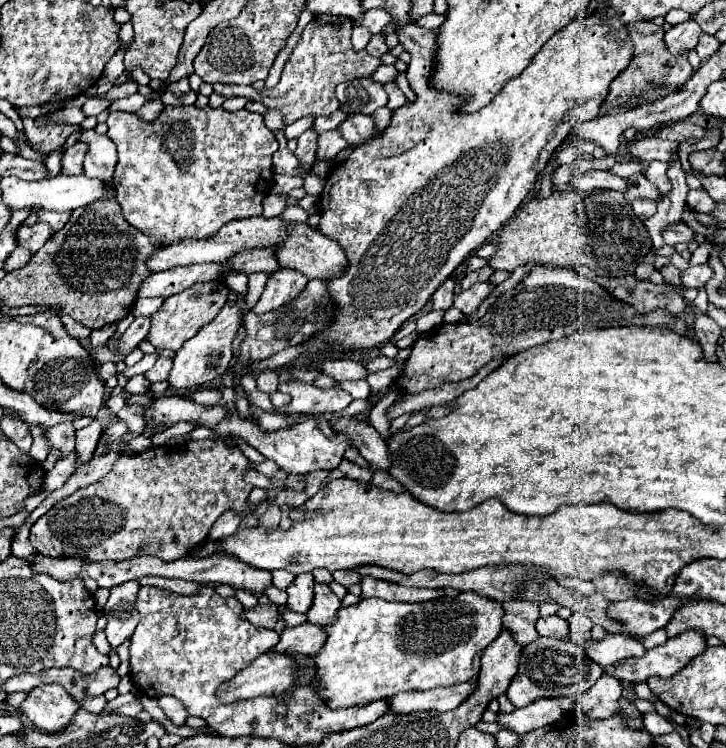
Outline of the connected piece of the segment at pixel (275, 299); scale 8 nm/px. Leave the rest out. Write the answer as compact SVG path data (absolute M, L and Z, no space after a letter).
M289 268L277 270L275 274L269 276L259 302L253 306L253 312L265 314L265 312L271 312L273 308L279 308L291 302L295 296L299 296L299 292L307 286L307 282L309 278L303 272L289 270Z

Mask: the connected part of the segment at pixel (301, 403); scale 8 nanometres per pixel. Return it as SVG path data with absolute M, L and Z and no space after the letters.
M303 382L279 384L279 392L291 394L293 400L291 400L289 406L275 409L274 412L277 414L301 412L325 414L325 412L333 412L333 410L343 410L353 400L351 394L341 390L341 388L321 390L317 386L309 386L309 384L303 384Z

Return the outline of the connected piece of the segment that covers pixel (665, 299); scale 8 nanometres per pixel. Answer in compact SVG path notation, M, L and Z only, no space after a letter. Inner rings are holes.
M625 276L625 278L603 278L603 286L619 300L631 304L639 314L647 314L655 308L665 308L673 316L679 316L685 310L683 294L671 284L653 284L649 280Z

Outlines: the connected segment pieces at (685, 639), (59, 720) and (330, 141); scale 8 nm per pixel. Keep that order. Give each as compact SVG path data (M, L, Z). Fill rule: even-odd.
M685 632L667 644L651 648L641 658L629 658L623 664L605 666L605 674L625 682L647 682L653 676L671 678L677 674L695 654L705 650L705 636L701 632Z
M41 684L33 688L21 704L21 712L43 732L59 732L59 728L71 722L77 708L79 704L59 684Z
M339 130L323 132L317 138L317 160L333 160L337 156L337 152L343 150L345 146L347 146L347 142L343 140L343 136L339 136Z

